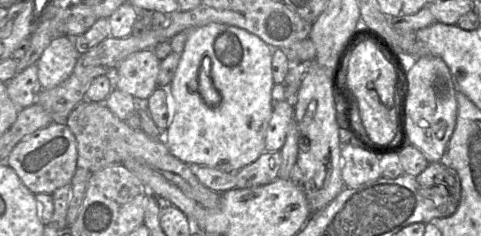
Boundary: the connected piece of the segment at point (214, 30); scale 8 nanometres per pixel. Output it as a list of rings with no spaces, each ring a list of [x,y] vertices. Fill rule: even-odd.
[[[221,23],[191,29],[168,93],[173,105],[173,118],[165,131],[164,142],[170,153],[188,165],[203,165],[224,172],[236,173],[256,161],[265,150],[265,134],[272,116],[273,49],[248,31]],[[204,59],[210,62],[212,87],[199,81],[199,70]]]

